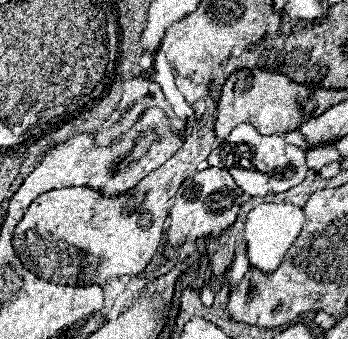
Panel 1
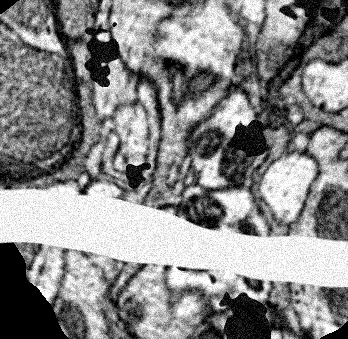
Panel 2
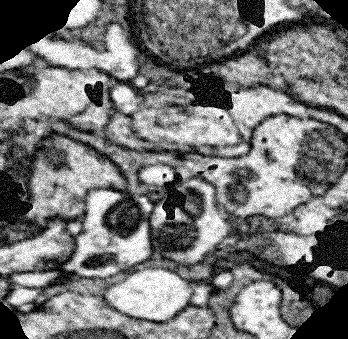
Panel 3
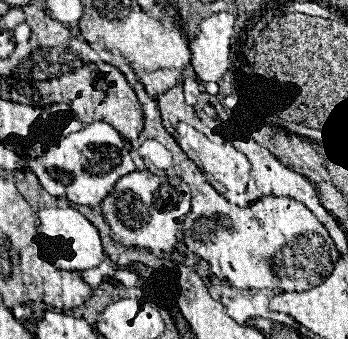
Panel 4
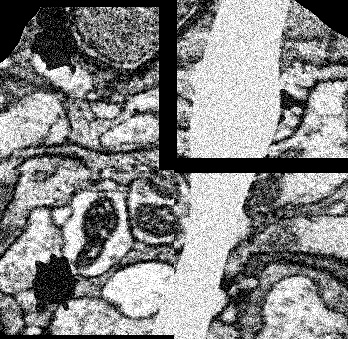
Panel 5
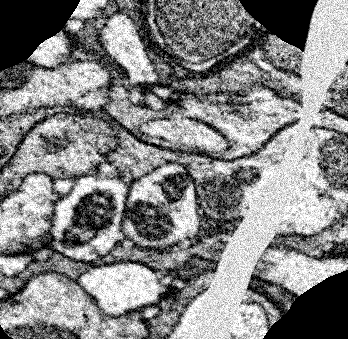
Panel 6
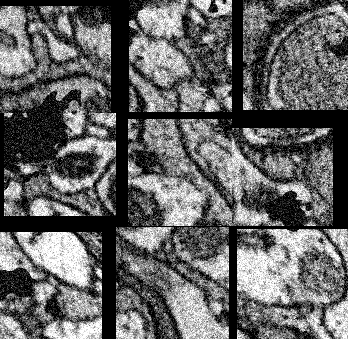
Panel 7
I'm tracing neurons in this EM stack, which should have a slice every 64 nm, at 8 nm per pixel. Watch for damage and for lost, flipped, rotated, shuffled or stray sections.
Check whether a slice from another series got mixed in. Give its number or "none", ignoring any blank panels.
none

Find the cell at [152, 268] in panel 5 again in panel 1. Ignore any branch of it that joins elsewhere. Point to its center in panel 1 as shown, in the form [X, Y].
[268, 229]

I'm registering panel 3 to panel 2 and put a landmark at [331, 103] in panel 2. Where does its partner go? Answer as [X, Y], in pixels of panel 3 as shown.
[243, 312]

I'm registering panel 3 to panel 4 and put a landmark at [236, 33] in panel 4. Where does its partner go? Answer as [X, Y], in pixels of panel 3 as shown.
[133, 31]

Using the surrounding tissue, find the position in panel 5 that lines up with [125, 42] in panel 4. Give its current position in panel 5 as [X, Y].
[15, 138]

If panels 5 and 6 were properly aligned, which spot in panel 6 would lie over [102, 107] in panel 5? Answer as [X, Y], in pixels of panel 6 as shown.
[152, 95]

